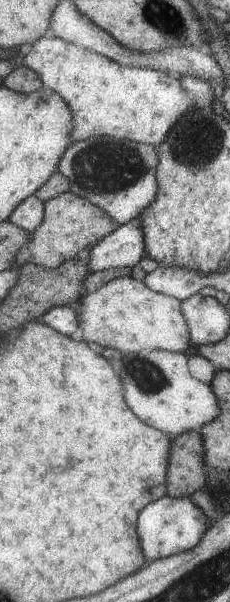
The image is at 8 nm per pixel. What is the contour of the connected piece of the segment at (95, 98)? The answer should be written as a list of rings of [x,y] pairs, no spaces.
[[[50,34],[39,37],[31,46],[23,50],[21,66],[31,69],[39,77],[43,88],[57,93],[65,101],[72,114],[70,134],[73,141],[105,134],[105,136],[156,147],[165,140],[170,128],[198,103],[183,88],[180,88],[178,78],[171,74],[150,68],[119,64],[110,58]]]

